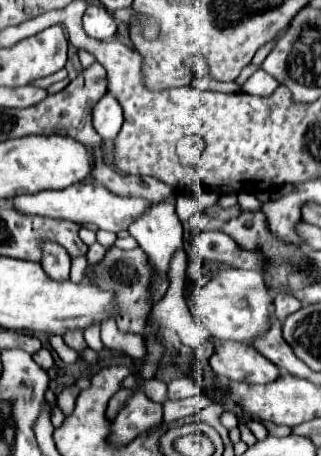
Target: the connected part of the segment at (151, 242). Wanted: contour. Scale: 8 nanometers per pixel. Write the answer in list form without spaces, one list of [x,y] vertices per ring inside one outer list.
[[[165,199],[165,201],[159,201],[159,203],[151,203],[149,209],[145,213],[141,213],[133,223],[131,227],[127,229],[131,233],[131,237],[139,243],[139,247],[147,253],[149,261],[151,261],[151,267],[153,267],[153,295],[151,295],[151,301],[157,303],[163,299],[163,295],[167,293],[167,287],[169,287],[169,277],[167,277],[167,269],[169,269],[169,261],[175,253],[177,247],[183,245],[181,241],[181,221],[175,213],[175,205]]]

